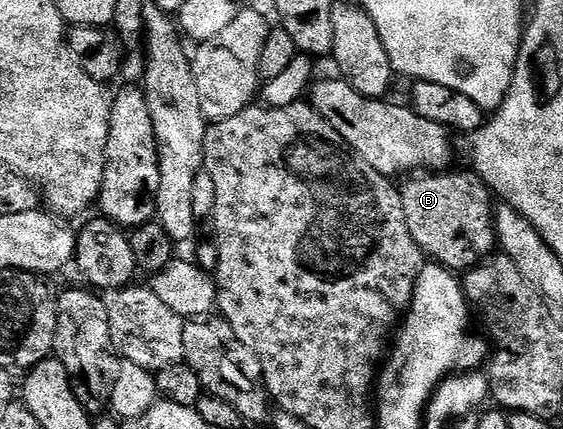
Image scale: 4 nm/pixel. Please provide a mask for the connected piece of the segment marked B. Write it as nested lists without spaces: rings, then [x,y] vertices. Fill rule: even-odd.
[[[474,170],[455,171],[412,175],[404,179],[407,181],[401,184],[401,191],[409,234],[413,234],[413,242],[417,242],[424,257],[456,274],[463,274],[496,251],[495,208],[491,204],[491,189]]]

